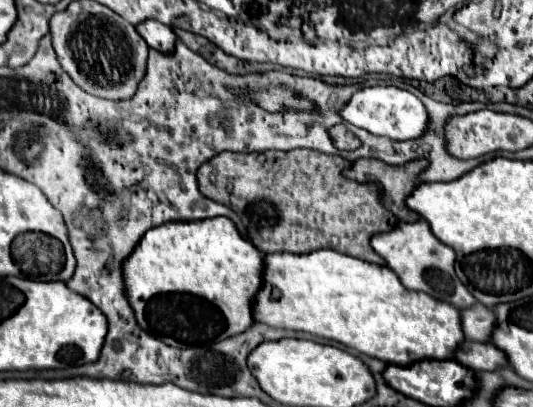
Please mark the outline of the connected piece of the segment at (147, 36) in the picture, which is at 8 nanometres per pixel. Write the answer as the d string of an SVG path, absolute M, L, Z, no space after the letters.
M146 20L136 26L140 36L146 40L146 44L162 54L172 54L176 44L176 34L170 26L158 22L158 20Z

